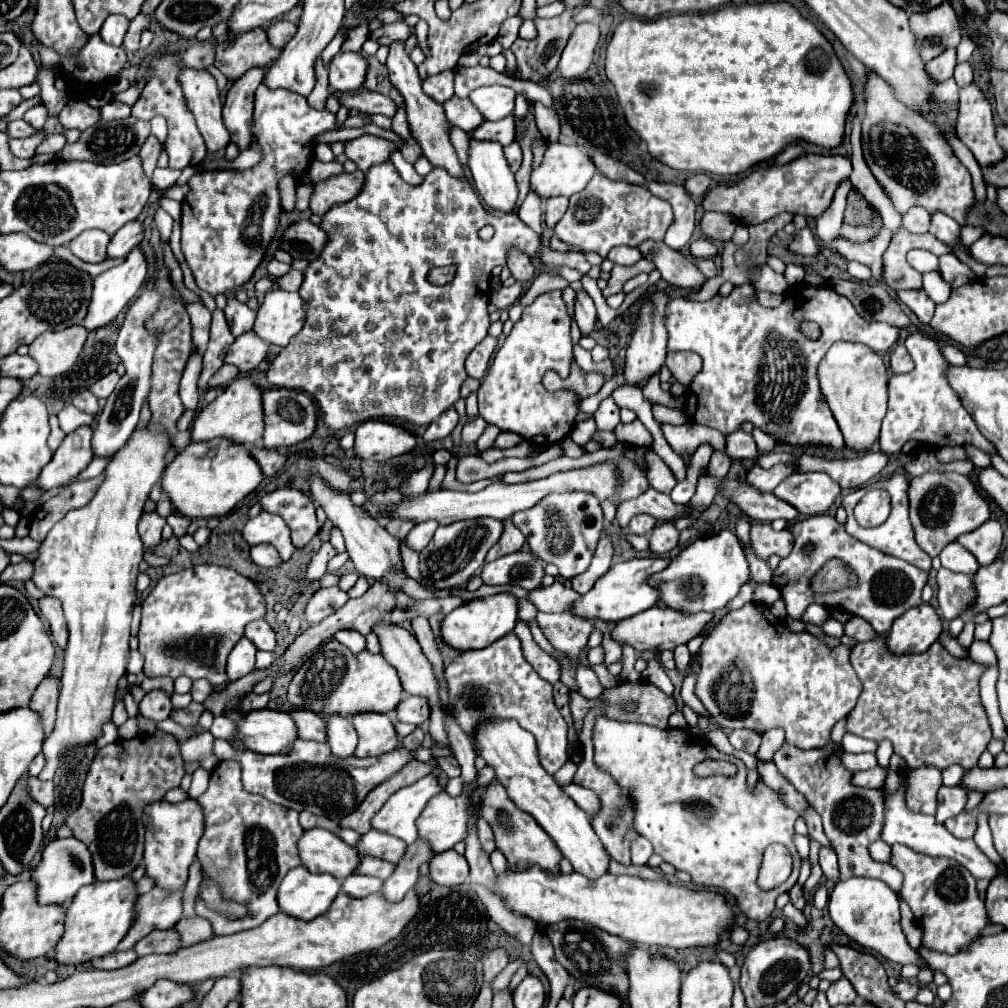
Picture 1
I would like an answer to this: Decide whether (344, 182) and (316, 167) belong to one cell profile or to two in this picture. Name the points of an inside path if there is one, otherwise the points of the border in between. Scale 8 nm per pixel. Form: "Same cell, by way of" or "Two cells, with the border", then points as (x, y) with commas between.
Two cells, with the border (312, 182), (327, 180), (329, 177), (339, 175), (339, 173), (344, 172)

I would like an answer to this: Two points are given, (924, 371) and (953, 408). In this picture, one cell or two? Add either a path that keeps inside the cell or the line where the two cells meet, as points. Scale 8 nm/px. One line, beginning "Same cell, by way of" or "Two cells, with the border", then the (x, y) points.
Same cell, by way of (944, 391)

